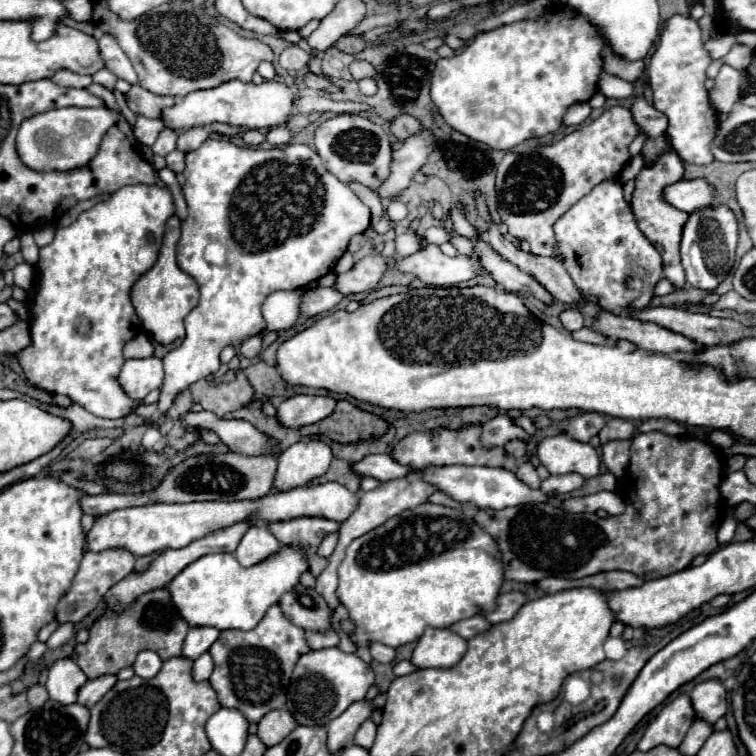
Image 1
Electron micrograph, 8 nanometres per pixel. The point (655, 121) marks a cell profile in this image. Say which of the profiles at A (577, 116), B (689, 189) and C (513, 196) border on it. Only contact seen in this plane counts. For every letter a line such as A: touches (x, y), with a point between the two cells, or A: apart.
A: apart
B: apart
C: touches (635, 120)

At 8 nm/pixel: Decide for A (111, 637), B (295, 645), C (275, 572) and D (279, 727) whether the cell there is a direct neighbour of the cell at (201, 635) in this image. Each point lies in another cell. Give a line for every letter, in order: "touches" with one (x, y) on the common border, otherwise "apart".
A: touches (183, 640)
B: touches (214, 641)
C: touches (206, 625)
D: apart

